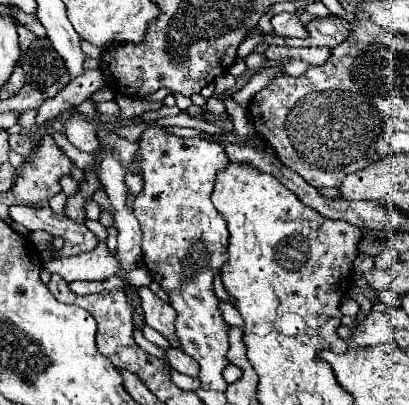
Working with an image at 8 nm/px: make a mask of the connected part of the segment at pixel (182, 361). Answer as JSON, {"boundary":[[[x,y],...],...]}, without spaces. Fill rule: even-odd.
{"boundary":[[[171,348],[171,350],[167,350],[167,358],[169,358],[169,364],[171,364],[173,370],[177,370],[181,374],[187,374],[187,376],[197,376],[199,374],[197,360],[187,356],[185,352],[181,352],[177,348]]]}

